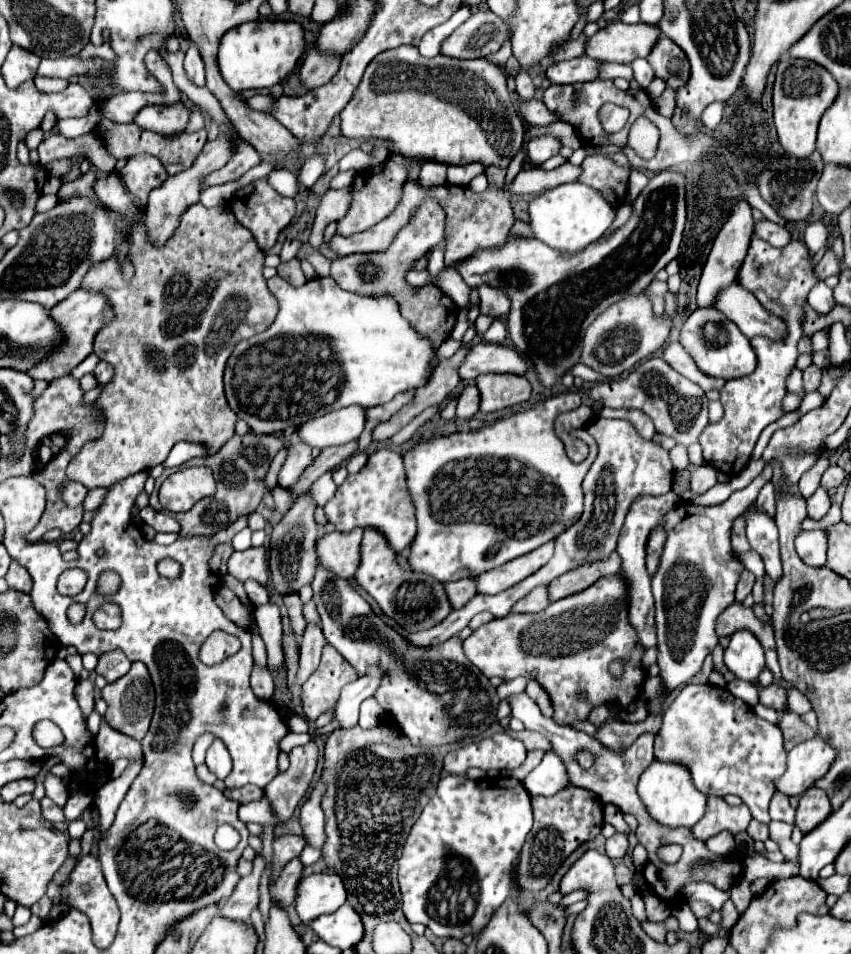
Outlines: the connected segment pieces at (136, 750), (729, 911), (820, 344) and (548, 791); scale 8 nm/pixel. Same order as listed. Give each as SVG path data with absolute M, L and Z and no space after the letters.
M102 721L102 725L100 725L100 733L94 739L94 749L96 749L98 761L104 765L108 765L116 759L122 759L122 757L128 761L138 761L142 757L140 743L136 743L134 739L130 739L126 735L118 735L118 731L108 727L106 721Z
M728 901L726 905L724 905L724 909L722 909L722 923L720 923L720 927L732 927L736 921L738 921L738 913L736 913L736 907L734 907L734 903L732 901Z
M827 329L818 331L811 337L813 352L828 349L829 339L827 336Z
M546 751L542 763L524 779L524 787L528 789L530 795L554 795L560 789L568 787L568 775L566 775L566 767L560 761L558 755L554 755L552 751Z

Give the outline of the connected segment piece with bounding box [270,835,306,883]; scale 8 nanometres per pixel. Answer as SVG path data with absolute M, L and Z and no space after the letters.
M280 835L272 841L272 875L270 875L270 883L274 883L274 879L282 873L282 867L300 855L300 851L304 849L306 841L302 835Z

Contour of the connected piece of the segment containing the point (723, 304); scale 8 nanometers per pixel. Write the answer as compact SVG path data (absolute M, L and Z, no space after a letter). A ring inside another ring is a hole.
M732 283L728 289L720 291L714 307L736 323L748 339L766 337L770 341L782 341L788 333L784 319L766 311L758 299L754 299L754 295L742 289L738 283Z

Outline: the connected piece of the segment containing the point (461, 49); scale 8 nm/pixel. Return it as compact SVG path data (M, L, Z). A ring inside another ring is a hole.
M490 9L476 11L442 45L442 55L456 59L478 59L496 53L508 41L506 23Z

